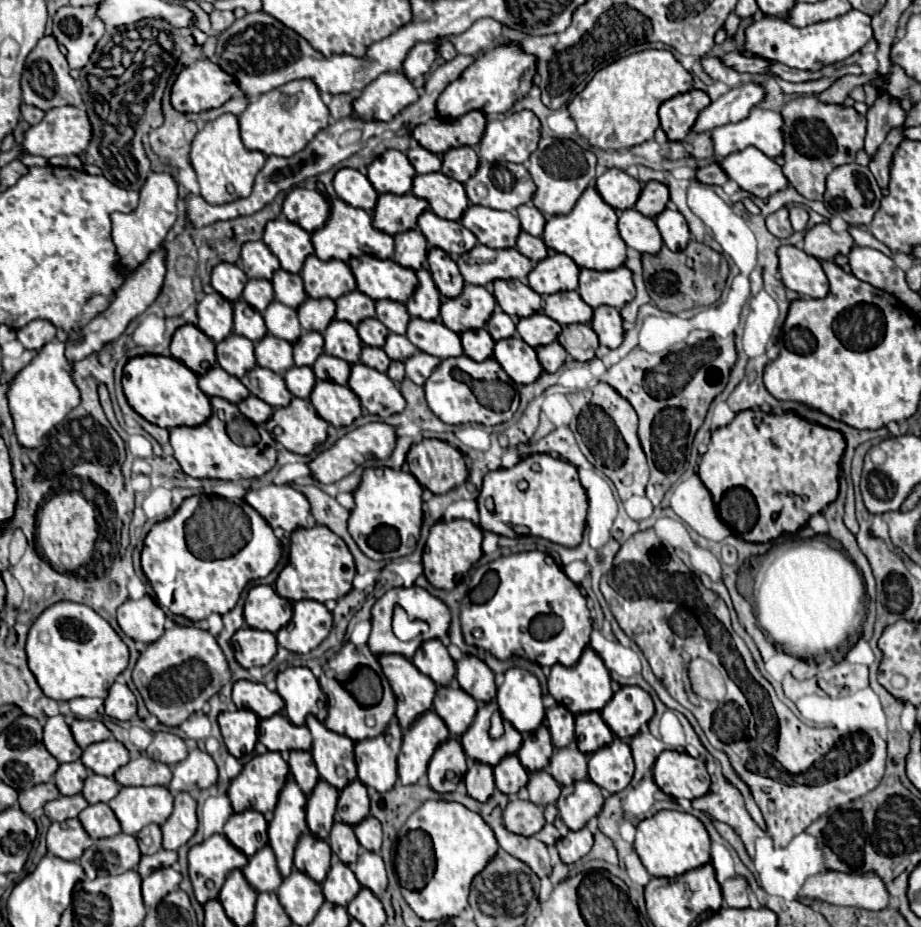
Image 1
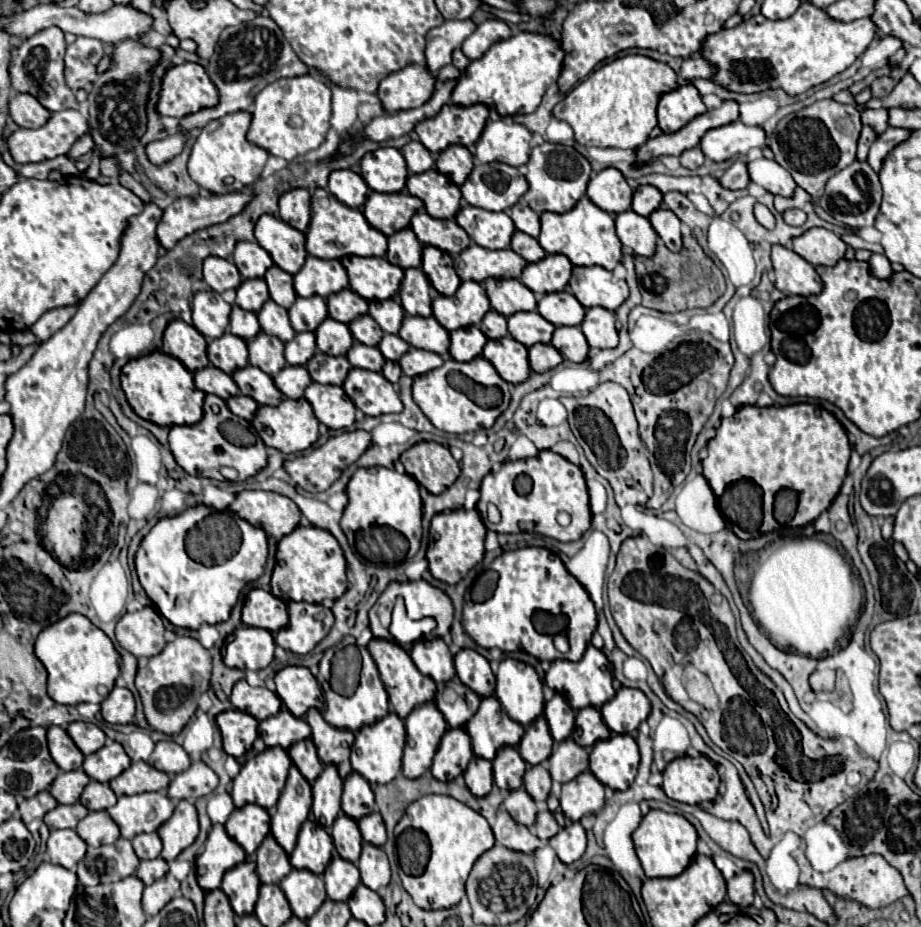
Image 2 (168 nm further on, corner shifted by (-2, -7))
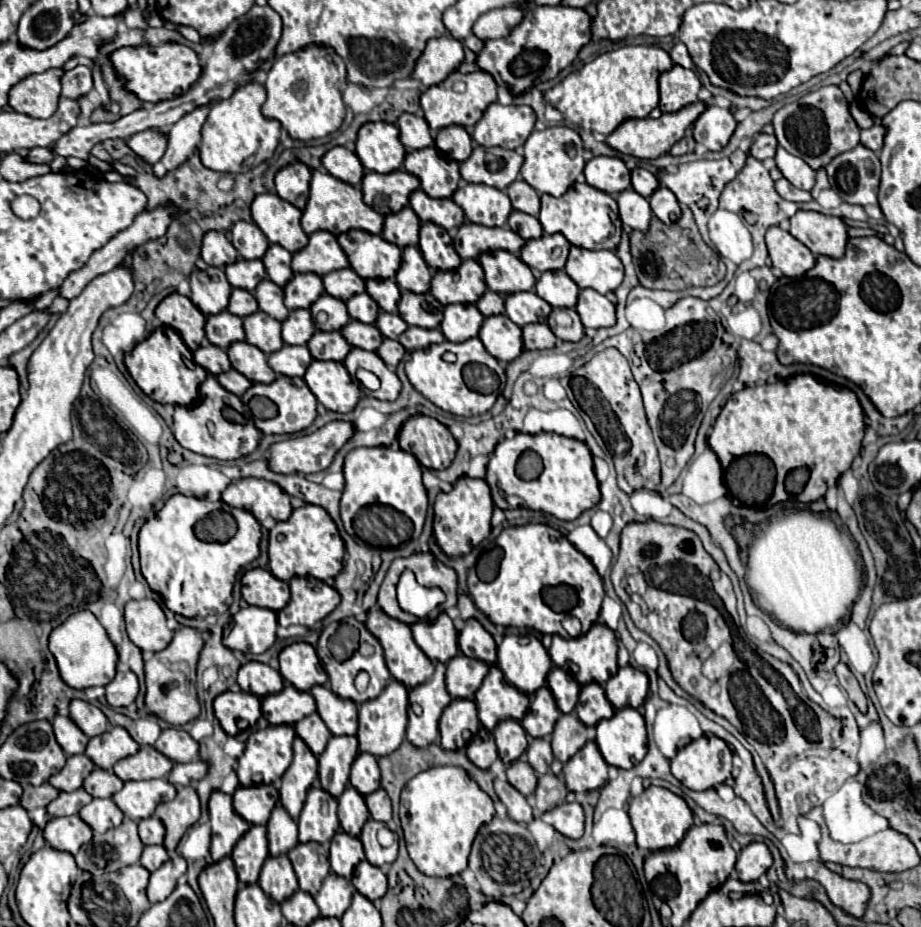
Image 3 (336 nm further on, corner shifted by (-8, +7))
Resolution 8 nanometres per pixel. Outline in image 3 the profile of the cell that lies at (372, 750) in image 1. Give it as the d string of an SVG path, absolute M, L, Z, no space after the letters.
M390 680L388 686L382 690L380 696L374 700L366 700L358 706L358 742L362 752L370 752L374 756L388 756L392 754L406 736L406 724L408 724L408 690L402 682Z

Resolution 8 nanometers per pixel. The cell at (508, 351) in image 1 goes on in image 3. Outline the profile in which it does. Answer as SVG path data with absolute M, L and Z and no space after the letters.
M506 314L486 318L478 338L482 340L484 348L500 362L510 362L522 352L522 330Z

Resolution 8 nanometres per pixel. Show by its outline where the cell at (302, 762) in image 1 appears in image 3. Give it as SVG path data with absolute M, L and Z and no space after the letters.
M314 712L314 714L306 716L306 718L302 718L300 722L296 722L294 730L296 730L296 734L308 744L308 748L310 748L316 756L324 752L330 736L332 736L330 730L326 728L326 724L322 722L322 718L320 718L318 712Z

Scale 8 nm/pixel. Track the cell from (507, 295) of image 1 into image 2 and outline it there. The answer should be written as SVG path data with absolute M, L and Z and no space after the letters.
M488 278L486 294L490 298L490 306L506 318L516 312L532 312L538 306L534 292L530 288L526 288L520 280Z

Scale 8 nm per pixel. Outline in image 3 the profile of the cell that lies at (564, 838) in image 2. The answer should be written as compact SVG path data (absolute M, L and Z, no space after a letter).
M564 802L544 814L540 814L540 820L554 826L560 834L576 840L584 834L584 810L578 802Z

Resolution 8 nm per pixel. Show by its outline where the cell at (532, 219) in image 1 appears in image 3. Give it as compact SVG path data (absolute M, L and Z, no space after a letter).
M522 178L514 180L506 188L506 194L512 200L512 208L514 210L520 210L520 212L538 216L538 210L540 210L540 194L530 184L526 184Z

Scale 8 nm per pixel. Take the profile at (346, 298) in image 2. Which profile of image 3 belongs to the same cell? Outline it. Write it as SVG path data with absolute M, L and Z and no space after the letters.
M340 268L340 270L328 272L326 276L322 276L322 282L324 282L326 294L340 300L348 300L350 296L362 294L366 290L366 282L352 268Z

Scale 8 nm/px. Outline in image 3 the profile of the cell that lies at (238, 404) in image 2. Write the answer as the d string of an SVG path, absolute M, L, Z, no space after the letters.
M228 370L226 374L218 374L216 380L220 382L220 386L224 386L228 392L232 392L236 396L242 396L246 392L246 388L250 386L250 380L236 370Z

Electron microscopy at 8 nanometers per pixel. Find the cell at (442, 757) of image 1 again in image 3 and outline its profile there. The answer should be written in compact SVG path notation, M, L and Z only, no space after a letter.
M456 698L446 706L440 718L440 738L442 748L458 750L464 748L470 736L480 728L476 702L468 698Z

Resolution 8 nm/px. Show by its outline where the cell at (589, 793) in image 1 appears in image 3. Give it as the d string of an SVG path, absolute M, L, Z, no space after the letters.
M594 740L586 742L570 762L564 764L564 780L572 792L588 792L602 788L608 782L608 766Z

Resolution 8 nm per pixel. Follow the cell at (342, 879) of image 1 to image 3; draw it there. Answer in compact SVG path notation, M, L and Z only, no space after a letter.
M338 830L330 842L330 864L338 876L352 878L352 872L358 862L364 860L364 848L360 838Z

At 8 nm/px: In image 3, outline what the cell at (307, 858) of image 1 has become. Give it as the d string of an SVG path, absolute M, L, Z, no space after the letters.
M312 786L298 818L300 842L328 844L336 834L338 826L340 822L336 814L336 798L320 786Z

